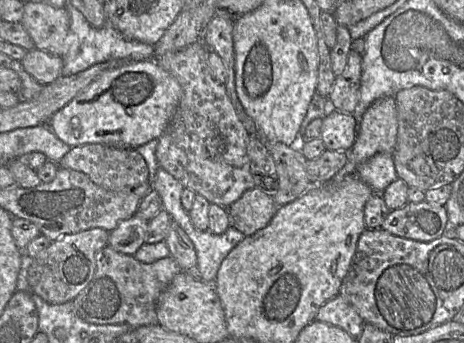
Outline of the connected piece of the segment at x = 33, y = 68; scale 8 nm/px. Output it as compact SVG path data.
M36 48L27 51L20 62L24 70L43 85L58 79L63 69L62 57Z

